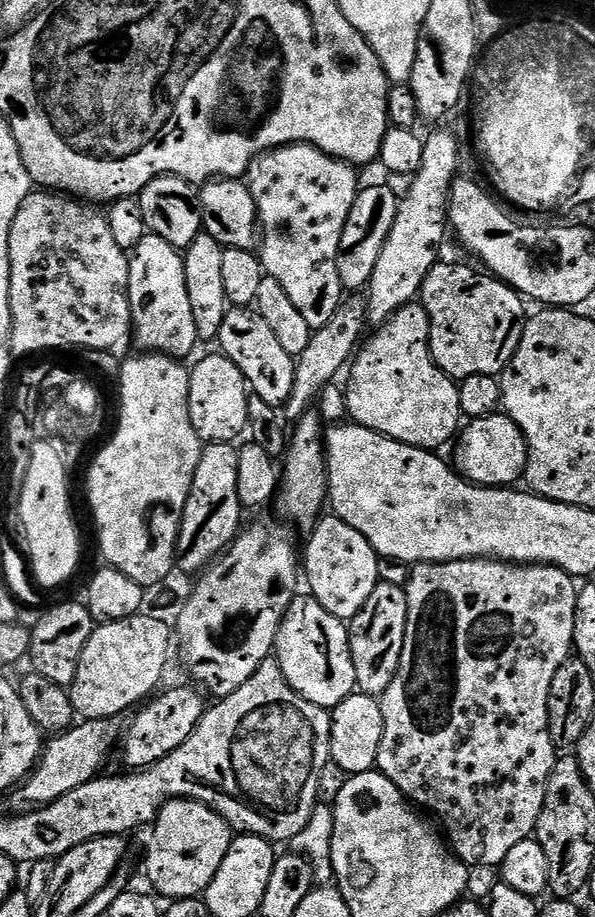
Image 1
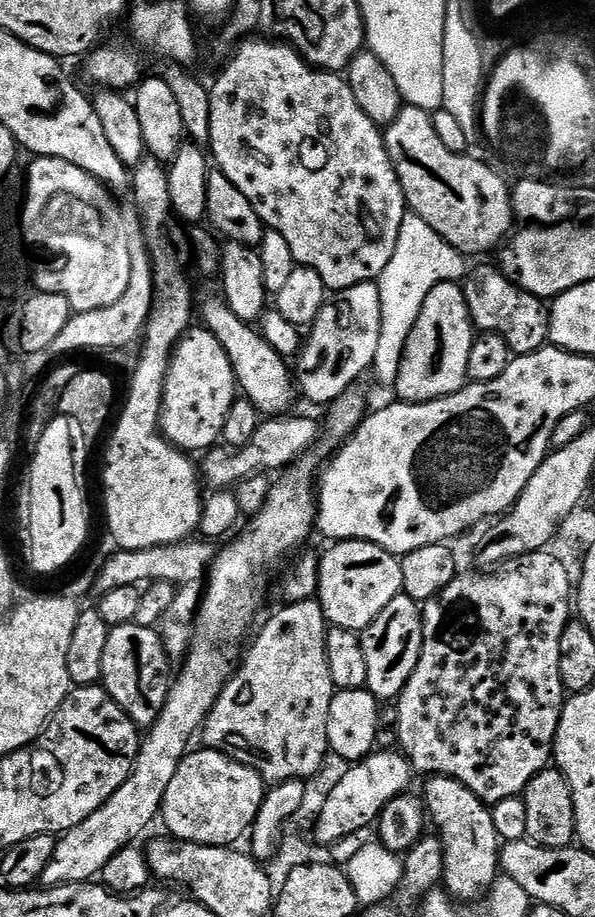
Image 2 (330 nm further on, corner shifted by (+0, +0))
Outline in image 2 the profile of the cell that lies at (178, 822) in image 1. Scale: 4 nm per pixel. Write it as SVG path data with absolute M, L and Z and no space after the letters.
M201 747L200 752L189 751L178 766L166 796L162 798L160 816L168 827L167 835L187 844L205 844L226 848L235 840L245 839L258 810L264 801L266 781L244 764L213 748Z

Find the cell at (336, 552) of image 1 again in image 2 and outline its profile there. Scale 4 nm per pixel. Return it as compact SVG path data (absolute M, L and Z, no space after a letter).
M337 540L329 548L332 549L320 556L320 573L316 587L316 596L324 611L324 619L331 627L363 633L364 629L370 626L370 622L374 622L374 618L378 618L378 614L386 610L389 602L403 593L400 560L382 546L365 540Z

